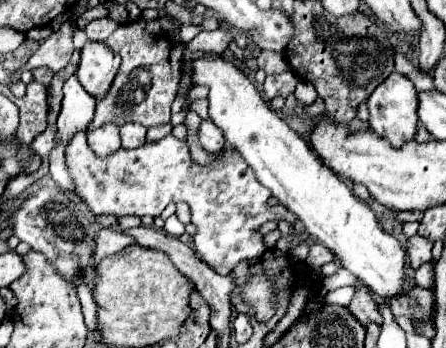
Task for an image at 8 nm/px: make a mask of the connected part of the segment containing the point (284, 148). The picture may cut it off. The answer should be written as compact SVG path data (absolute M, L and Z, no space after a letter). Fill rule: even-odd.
M223 57L217 59L193 59L193 75L191 81L197 85L207 85L209 87L209 117L211 121L223 131L225 139L235 147L247 165L253 169L257 181L265 185L273 197L283 203L289 211L297 215L297 219L303 223L307 233L311 237L317 237L329 251L333 251L341 265L349 269L357 279L367 285L379 299L389 301L393 297L403 295L403 283L405 283L405 249L403 245L389 233L385 233L373 211L369 209L367 203L359 201L349 185L335 173L329 173L329 169L315 157L315 153L309 149L307 141L303 141L291 127L287 127L275 111L271 111L269 103L259 95L255 85L245 77L243 71L239 71L233 63L225 61Z

